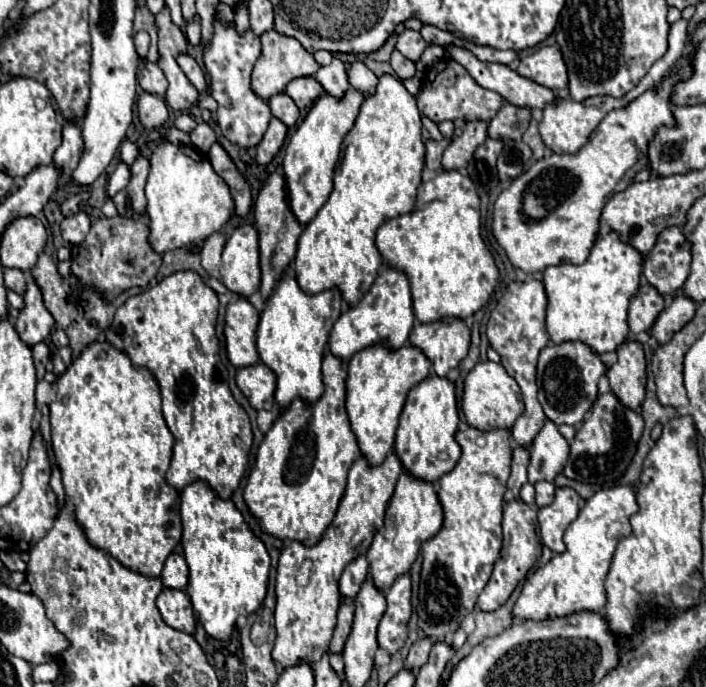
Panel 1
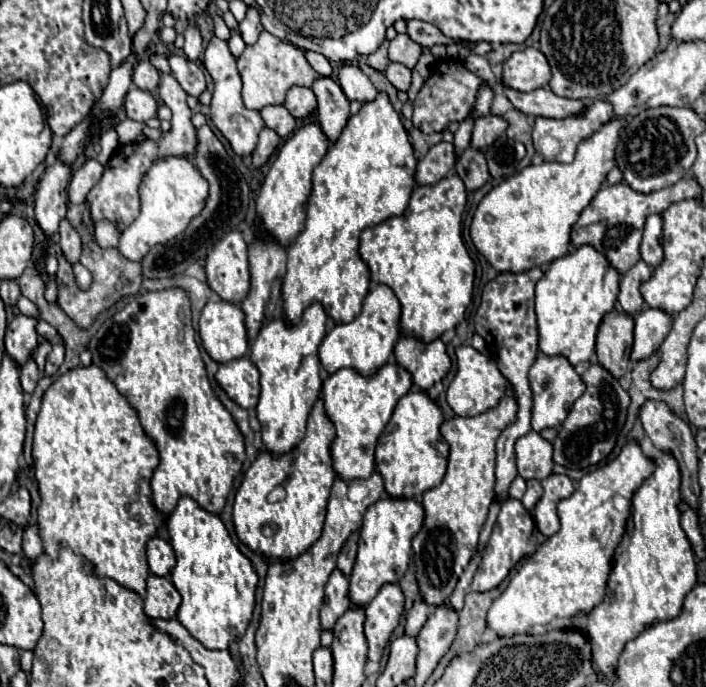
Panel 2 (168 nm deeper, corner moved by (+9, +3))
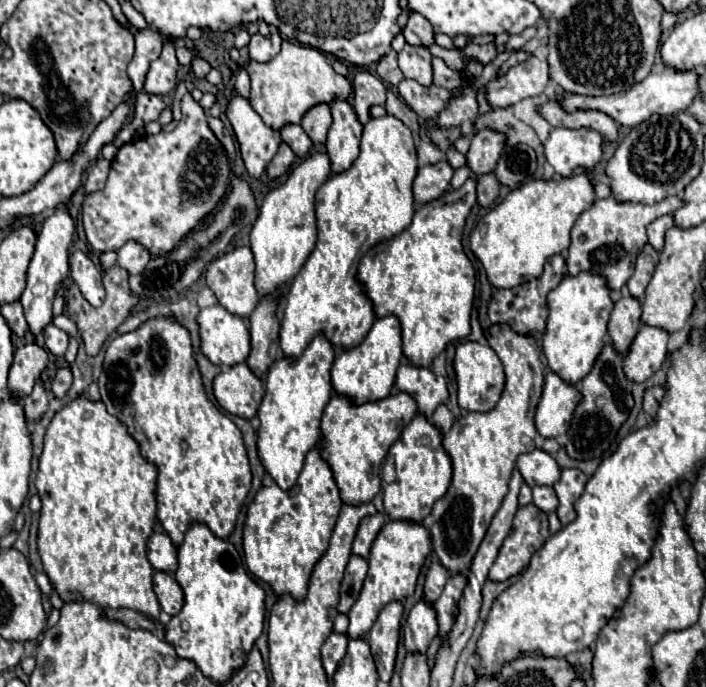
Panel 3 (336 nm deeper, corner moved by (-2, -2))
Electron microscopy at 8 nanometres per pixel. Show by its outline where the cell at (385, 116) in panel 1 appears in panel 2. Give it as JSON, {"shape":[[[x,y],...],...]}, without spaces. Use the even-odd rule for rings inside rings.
{"shape":[[[381,91],[375,101],[363,103],[359,113],[349,117],[339,139],[331,143],[327,155],[313,171],[313,191],[307,203],[305,229],[287,247],[287,273],[281,291],[283,311],[289,323],[297,323],[297,319],[301,319],[301,311],[313,301],[323,303],[327,315],[335,319],[335,323],[349,323],[349,319],[353,319],[353,315],[361,311],[361,299],[369,291],[371,273],[367,263],[359,255],[359,235],[363,229],[405,211],[409,195],[415,187],[415,169],[417,159],[401,117],[393,109],[389,95]]]}

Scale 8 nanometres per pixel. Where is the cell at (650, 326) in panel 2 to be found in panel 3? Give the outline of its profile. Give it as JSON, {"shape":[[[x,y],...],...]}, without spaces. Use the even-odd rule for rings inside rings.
{"shape":[[[646,324],[638,330],[636,338],[630,344],[630,350],[622,356],[624,374],[628,380],[644,382],[662,366],[666,360],[668,336],[668,332]]]}

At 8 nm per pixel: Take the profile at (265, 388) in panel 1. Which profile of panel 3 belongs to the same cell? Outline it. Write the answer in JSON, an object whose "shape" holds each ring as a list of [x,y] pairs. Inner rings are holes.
{"shape":[[[246,364],[224,368],[212,382],[212,392],[218,404],[240,418],[254,418],[260,400],[264,398],[264,384]]]}

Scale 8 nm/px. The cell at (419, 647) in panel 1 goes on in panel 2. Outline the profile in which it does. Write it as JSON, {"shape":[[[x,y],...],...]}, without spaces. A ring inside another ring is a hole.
{"shape":[[[415,601],[413,607],[407,611],[407,625],[405,625],[405,635],[417,637],[421,627],[427,623],[427,617],[431,615],[431,607],[425,607],[425,603]]]}

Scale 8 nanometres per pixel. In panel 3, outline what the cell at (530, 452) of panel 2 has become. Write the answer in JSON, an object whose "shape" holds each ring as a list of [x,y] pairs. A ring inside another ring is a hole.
{"shape":[[[538,448],[534,452],[520,454],[516,460],[516,468],[528,486],[552,486],[560,480],[560,466],[556,464],[556,460]]]}

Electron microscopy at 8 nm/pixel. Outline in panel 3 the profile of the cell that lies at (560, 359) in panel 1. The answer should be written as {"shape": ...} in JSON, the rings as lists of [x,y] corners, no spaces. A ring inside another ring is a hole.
{"shape":[[[550,372],[544,382],[542,398],[536,406],[534,424],[542,438],[556,438],[568,430],[572,412],[580,402],[580,392],[576,386],[566,384],[560,376]]]}

